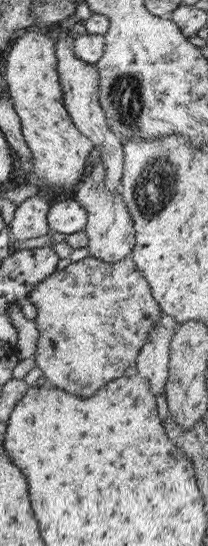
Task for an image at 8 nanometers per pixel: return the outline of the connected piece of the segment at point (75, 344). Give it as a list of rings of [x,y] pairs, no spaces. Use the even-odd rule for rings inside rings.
[[[129,254],[115,263],[105,263],[103,260],[88,256],[81,260],[71,262],[62,270],[55,269],[53,273],[50,273],[44,280],[41,280],[32,287],[28,295],[28,300],[32,302],[36,309],[33,319],[38,331],[36,350],[33,355],[36,366],[41,370],[42,376],[47,381],[47,385],[53,384],[55,388],[62,389],[62,392],[65,391],[65,393],[71,393],[71,395],[77,395],[77,397],[91,397],[99,387],[103,387],[103,385],[113,381],[114,378],[121,377],[127,367],[134,367],[137,354],[140,352],[143,344],[148,340],[148,333],[154,326],[157,314],[160,311],[157,302],[151,295],[142,271],[135,265]]]

